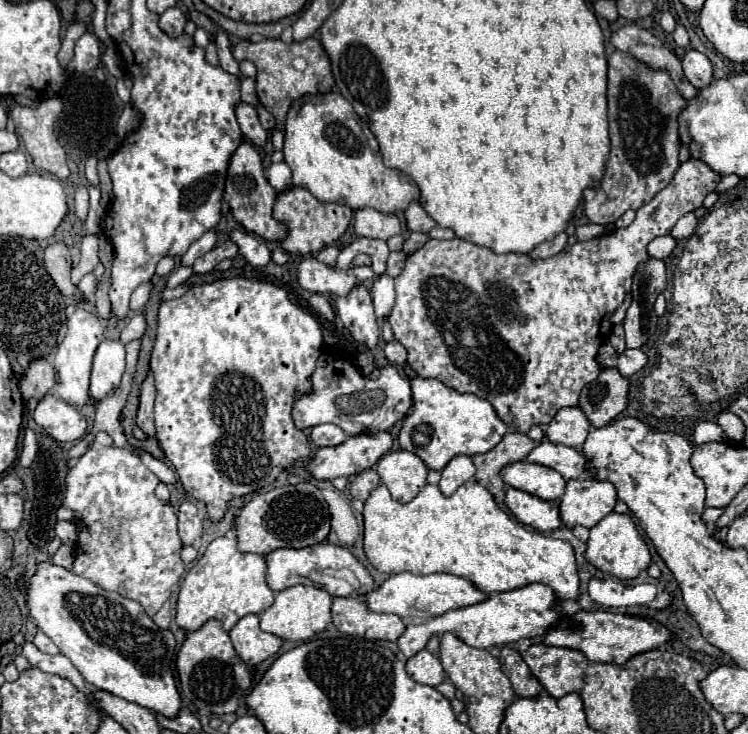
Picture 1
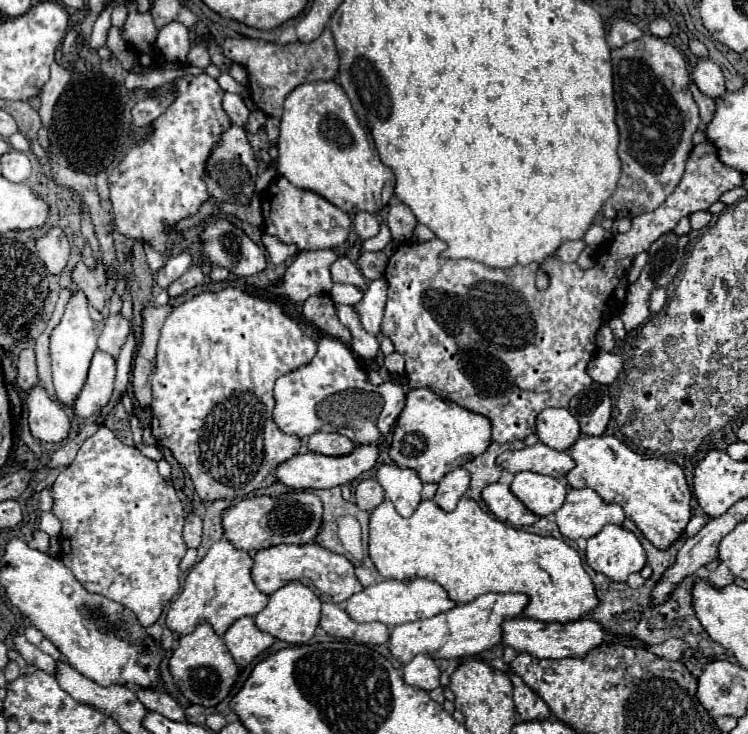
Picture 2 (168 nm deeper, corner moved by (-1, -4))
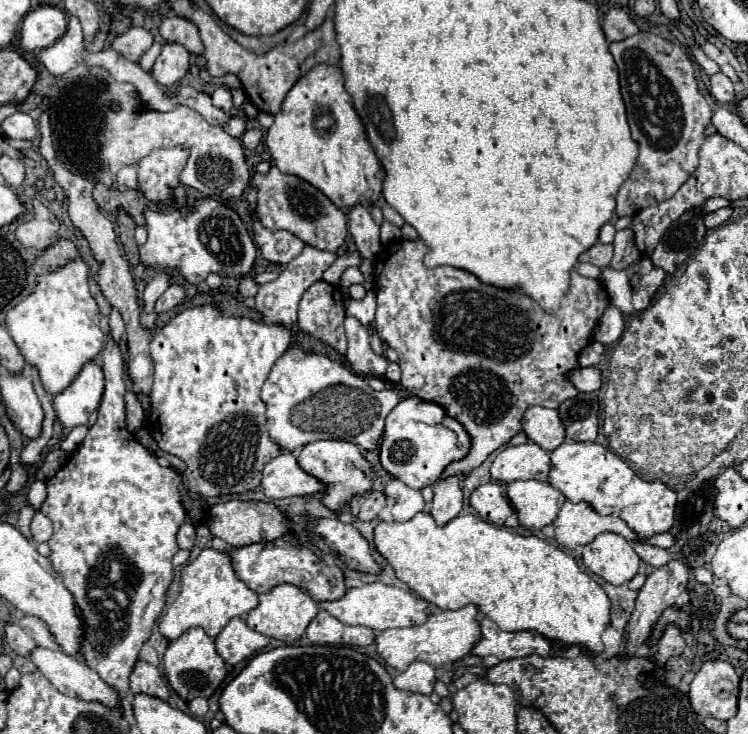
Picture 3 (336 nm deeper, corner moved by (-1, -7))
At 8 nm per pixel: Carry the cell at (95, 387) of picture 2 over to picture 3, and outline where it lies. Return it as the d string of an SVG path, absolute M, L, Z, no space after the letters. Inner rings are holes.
M86 362L74 382L52 398L62 428L88 424L90 414L100 406L104 392L104 372L96 362Z

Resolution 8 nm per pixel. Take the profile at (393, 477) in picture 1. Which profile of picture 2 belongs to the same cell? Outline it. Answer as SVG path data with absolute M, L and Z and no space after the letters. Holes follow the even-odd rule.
M394 463L382 465L376 475L378 483L384 487L386 497L394 503L396 511L402 517L410 517L418 503L420 503L420 493L422 493L422 479L414 469L408 467L398 467Z

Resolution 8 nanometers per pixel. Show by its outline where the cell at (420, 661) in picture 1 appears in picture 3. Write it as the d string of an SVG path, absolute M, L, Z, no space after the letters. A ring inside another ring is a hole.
M412 662L404 672L400 672L394 678L394 686L398 690L414 692L414 694L426 694L430 696L434 692L434 668L426 662Z

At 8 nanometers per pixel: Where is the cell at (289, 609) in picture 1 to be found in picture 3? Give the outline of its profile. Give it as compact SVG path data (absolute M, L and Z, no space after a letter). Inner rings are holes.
M278 584L270 592L258 594L258 600L260 600L258 606L248 612L246 624L252 630L256 630L256 632L260 632L264 636L282 640L282 642L294 642L294 640L298 640L304 634L306 626L312 622L312 618L320 612L318 602L314 602L308 594L304 594L294 584Z

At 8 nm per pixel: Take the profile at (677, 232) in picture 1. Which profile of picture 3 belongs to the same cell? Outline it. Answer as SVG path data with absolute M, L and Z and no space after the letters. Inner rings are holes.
M720 208L720 210L716 210L716 212L710 212L710 214L704 218L704 224L706 224L706 228L718 228L718 226L722 226L730 216L732 216L732 208Z

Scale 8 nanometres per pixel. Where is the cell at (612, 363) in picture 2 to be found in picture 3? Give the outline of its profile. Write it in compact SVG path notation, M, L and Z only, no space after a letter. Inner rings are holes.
M590 366L590 368L574 368L568 372L568 380L576 386L578 392L594 392L602 386L600 380L600 370Z

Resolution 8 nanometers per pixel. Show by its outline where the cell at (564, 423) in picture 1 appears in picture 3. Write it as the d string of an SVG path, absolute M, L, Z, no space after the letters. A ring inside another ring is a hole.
M530 406L524 412L522 430L544 450L556 450L564 442L564 424L558 412L544 406Z

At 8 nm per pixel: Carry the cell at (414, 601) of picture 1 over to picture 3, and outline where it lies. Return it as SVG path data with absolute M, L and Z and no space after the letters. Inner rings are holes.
M370 582L360 588L348 588L344 598L332 602L320 602L320 608L332 614L334 618L338 618L340 622L348 626L368 626L376 632L382 632L386 628L406 628L406 626L422 624L428 618L428 614L424 612L426 606L428 602L416 600L410 592L394 586L386 586L382 582Z

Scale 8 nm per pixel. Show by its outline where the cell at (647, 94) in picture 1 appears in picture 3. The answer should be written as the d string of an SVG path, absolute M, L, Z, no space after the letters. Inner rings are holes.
M638 32L632 38L612 42L610 52L620 72L632 138L640 146L638 160L618 190L616 214L634 216L652 204L668 200L694 174L712 110L698 90L694 64L688 54L662 36Z

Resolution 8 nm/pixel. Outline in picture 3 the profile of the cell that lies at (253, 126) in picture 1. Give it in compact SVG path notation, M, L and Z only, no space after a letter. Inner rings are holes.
M220 86L216 88L216 92L212 92L212 104L216 108L222 108L222 110L228 110L228 112L234 112L234 106L232 106L232 96L228 92L226 86Z

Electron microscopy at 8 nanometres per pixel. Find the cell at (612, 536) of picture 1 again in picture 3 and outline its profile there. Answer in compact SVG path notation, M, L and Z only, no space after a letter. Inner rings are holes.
M604 532L586 544L582 562L586 570L614 586L632 580L640 568L640 556L632 544L612 532Z

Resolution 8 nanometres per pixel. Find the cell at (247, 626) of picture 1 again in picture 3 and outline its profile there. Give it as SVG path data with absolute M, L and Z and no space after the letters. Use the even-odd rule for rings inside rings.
M232 618L214 640L218 654L230 666L250 658L254 652L262 650L268 642L270 642L268 636L248 628L242 618Z

